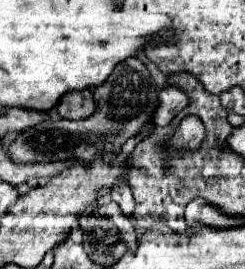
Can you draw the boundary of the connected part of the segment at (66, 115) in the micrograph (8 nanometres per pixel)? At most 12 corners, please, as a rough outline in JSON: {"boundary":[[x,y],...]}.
{"boundary":[[71,91],[57,105],[63,119],[87,119],[93,91]]}

